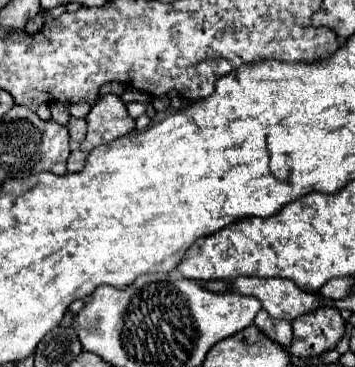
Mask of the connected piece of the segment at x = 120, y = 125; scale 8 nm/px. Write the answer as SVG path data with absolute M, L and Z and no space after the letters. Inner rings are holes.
M102 96L86 116L88 134L78 150L74 150L68 158L68 172L80 172L84 168L84 160L100 144L108 144L128 132L134 130L134 120L128 116L124 102L114 96Z

